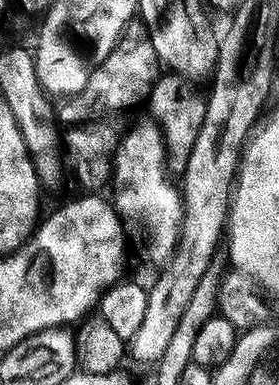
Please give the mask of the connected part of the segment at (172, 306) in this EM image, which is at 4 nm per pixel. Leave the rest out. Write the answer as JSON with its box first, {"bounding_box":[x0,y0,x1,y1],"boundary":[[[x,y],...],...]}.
{"bounding_box":[128,151,242,364],"boundary":[[[206,151],[194,152],[186,160],[186,169],[181,176],[180,194],[182,200],[182,225],[174,256],[164,270],[162,277],[155,281],[154,288],[149,288],[148,309],[144,313],[144,325],[135,333],[128,343],[128,355],[138,363],[157,364],[164,349],[168,349],[168,341],[172,341],[172,333],[176,333],[176,325],[188,309],[188,301],[192,300],[196,285],[200,283],[210,260],[217,252],[220,237],[224,235],[232,200],[233,177],[241,166],[242,154],[238,151]]]}

